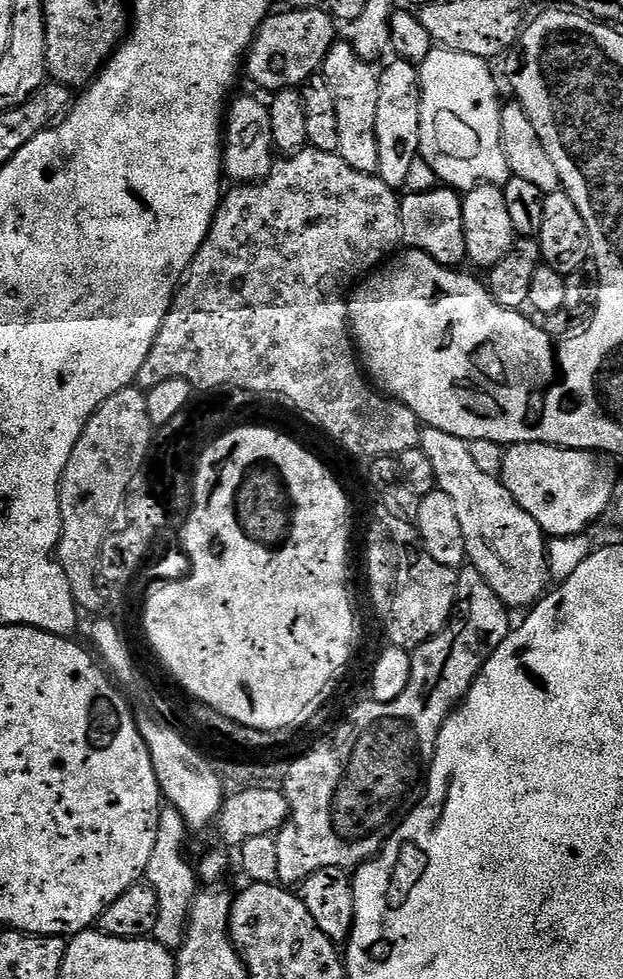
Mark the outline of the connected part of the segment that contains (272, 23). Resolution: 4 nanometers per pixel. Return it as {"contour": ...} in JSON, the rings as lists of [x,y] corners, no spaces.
{"contour":[[[323,7],[283,11],[269,15],[261,24],[246,53],[246,76],[248,72],[249,78],[268,94],[299,89],[303,80],[321,71],[326,54],[338,40],[337,25]]]}

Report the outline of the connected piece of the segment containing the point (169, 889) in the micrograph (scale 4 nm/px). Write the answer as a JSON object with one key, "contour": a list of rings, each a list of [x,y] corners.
{"contour":[[[173,806],[160,809],[158,818],[158,838],[154,838],[154,854],[150,854],[150,862],[146,866],[143,879],[158,894],[158,926],[154,939],[169,950],[181,943],[184,930],[188,927],[188,915],[192,913],[192,903],[198,895],[198,872],[188,865],[188,856],[184,853],[184,843],[188,840],[190,829],[183,814]]]}

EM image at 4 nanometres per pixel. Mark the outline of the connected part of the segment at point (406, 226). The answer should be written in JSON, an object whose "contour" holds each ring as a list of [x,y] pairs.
{"contour":[[[437,186],[429,192],[408,192],[400,200],[400,234],[409,249],[424,252],[434,262],[445,266],[465,263],[466,234],[464,233],[464,205],[461,197],[451,192],[451,187]]]}

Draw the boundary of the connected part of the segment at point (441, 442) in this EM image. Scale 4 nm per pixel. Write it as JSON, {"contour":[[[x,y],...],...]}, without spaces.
{"contour":[[[429,427],[423,429],[422,450],[432,464],[435,487],[454,502],[458,526],[462,526],[464,535],[467,563],[482,573],[509,609],[531,609],[545,595],[550,584],[544,531],[522,506],[518,506],[518,502],[514,502],[503,480],[474,462],[474,454],[470,454],[468,446],[469,441],[454,438],[454,434]]]}

